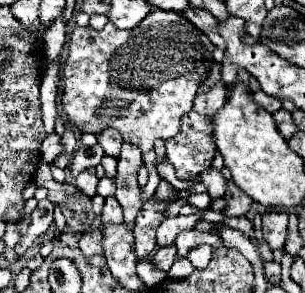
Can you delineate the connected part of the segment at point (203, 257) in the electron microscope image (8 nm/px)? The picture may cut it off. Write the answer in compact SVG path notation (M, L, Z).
M197 245L197 247L191 249L191 253L187 253L185 257L191 261L191 265L193 265L195 269L205 269L205 267L209 265L211 251L213 251L213 247L209 247L209 245Z

